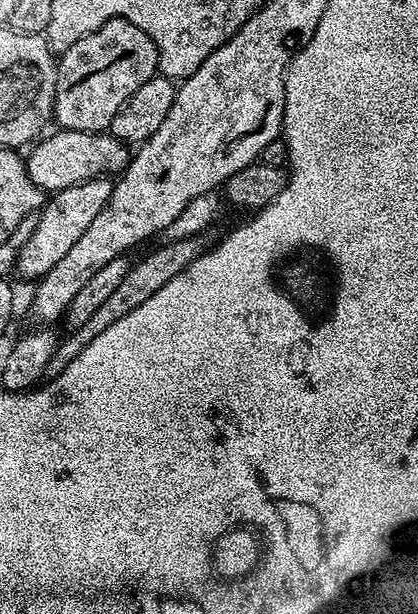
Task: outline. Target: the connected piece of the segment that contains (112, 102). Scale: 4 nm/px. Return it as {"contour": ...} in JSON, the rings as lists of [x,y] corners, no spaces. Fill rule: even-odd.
{"contour":[[[110,18],[98,30],[86,34],[86,38],[78,38],[74,46],[59,53],[56,66],[56,97],[52,114],[61,129],[82,130],[83,132],[102,132],[111,129],[114,114],[122,110],[122,106],[139,90],[144,83],[150,82],[152,76],[157,75],[160,66],[158,46],[134,22],[126,18]]]}

